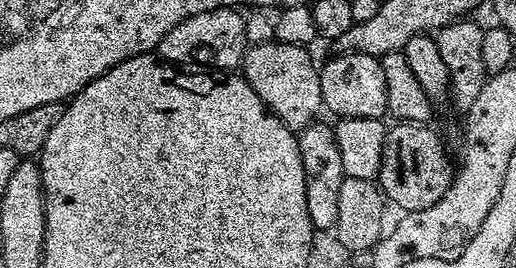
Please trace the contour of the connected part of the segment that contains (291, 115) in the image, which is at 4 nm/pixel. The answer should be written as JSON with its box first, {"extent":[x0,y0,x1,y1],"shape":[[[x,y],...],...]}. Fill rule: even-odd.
{"extent":[241,40,323,131],"shape":[[[278,40],[271,42],[259,42],[250,47],[243,56],[241,63],[242,77],[246,78],[247,83],[261,96],[261,100],[274,114],[281,119],[290,130],[301,131],[308,126],[310,122],[316,121],[323,110],[323,101],[321,100],[321,80],[319,79],[320,67],[315,66],[311,59],[311,54],[307,46],[298,46],[297,44],[283,43]]]}

